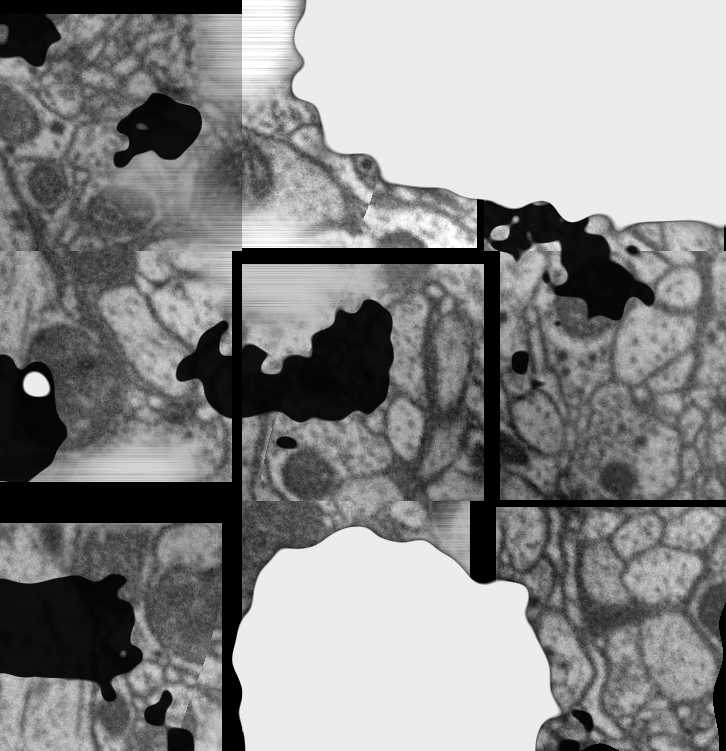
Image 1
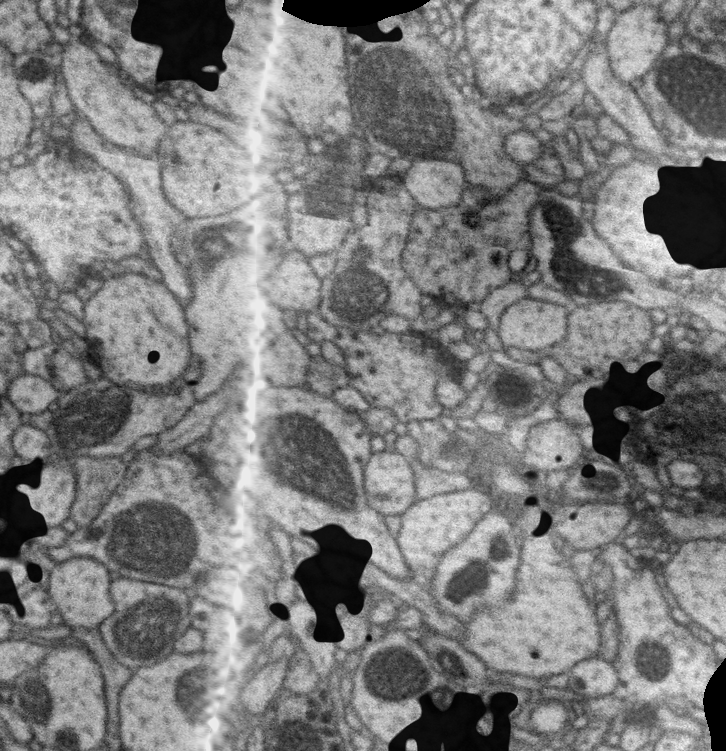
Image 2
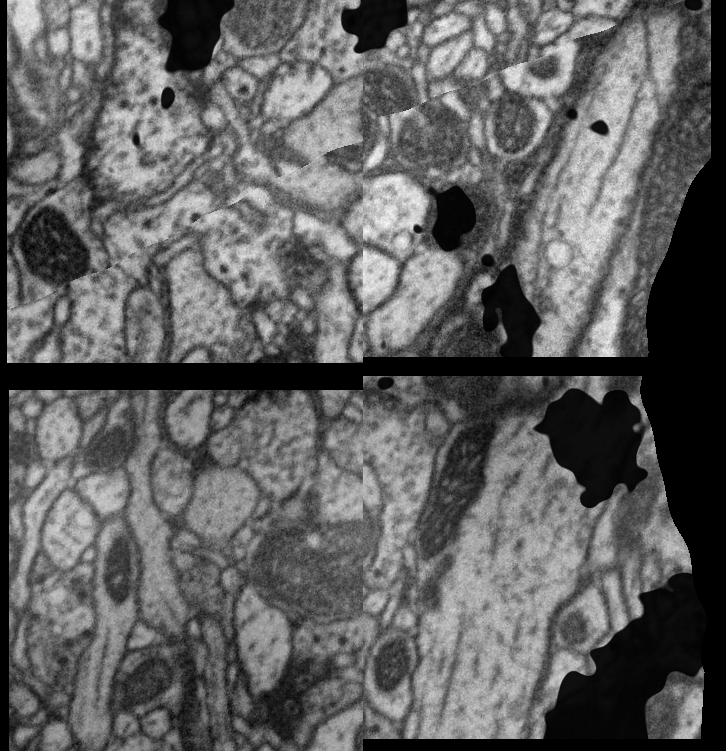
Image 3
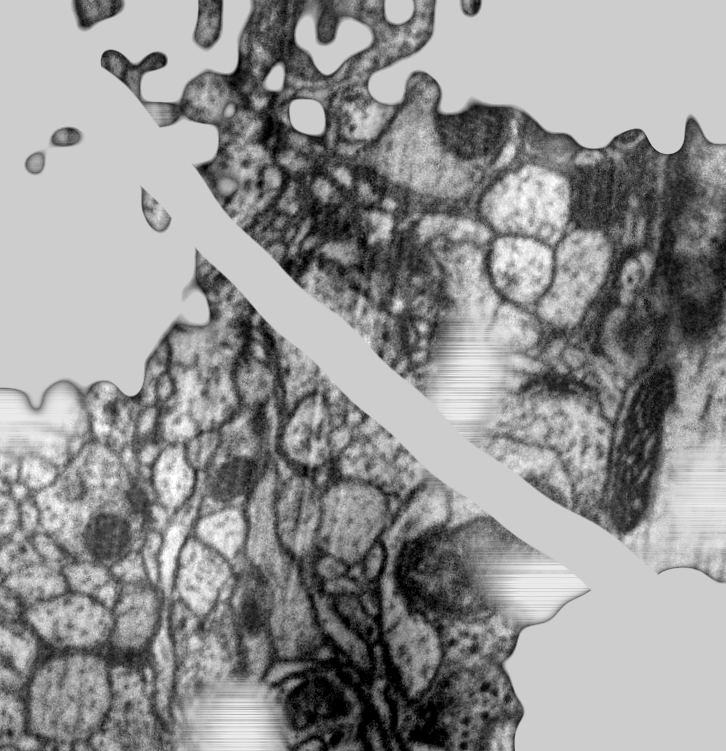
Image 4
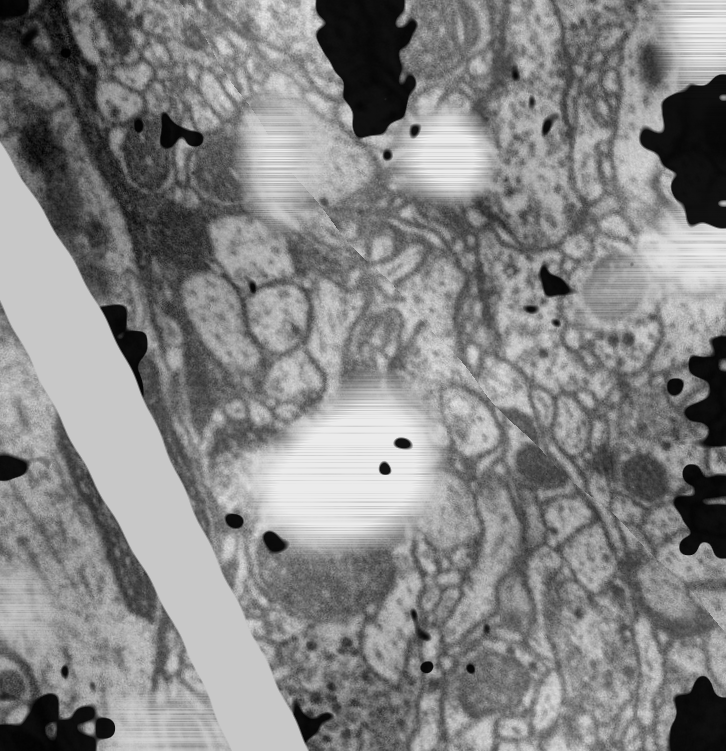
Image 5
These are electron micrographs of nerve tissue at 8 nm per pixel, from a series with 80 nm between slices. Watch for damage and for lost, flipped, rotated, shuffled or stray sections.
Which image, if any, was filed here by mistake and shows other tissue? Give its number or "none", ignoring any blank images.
2

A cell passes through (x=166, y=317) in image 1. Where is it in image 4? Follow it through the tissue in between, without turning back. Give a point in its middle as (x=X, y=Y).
(x=519, y=268)

